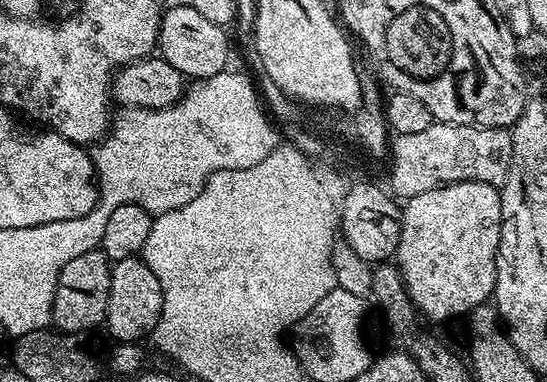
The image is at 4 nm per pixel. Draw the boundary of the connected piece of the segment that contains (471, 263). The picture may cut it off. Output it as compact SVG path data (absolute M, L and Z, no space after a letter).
M458 182L457 184L443 184L440 188L426 190L426 194L418 194L410 198L403 205L400 213L400 237L394 263L400 269L400 277L404 279L404 289L408 291L408 297L412 299L417 313L421 317L429 316L432 320L452 320L455 316L467 317L478 305L489 303L490 297L495 290L495 262L496 248L499 246L500 215L502 214L502 202L500 201L500 188L495 184L483 184L474 182Z

